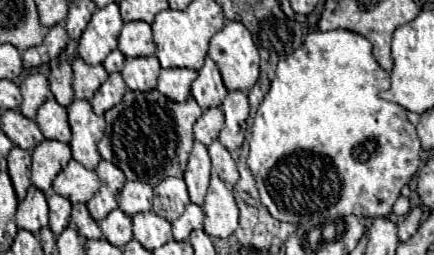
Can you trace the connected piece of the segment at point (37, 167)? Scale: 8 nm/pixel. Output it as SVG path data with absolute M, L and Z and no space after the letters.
M44 139L34 151L32 151L32 185L42 189L44 193L50 191L50 185L54 177L60 173L60 169L72 159L70 145L62 141Z

